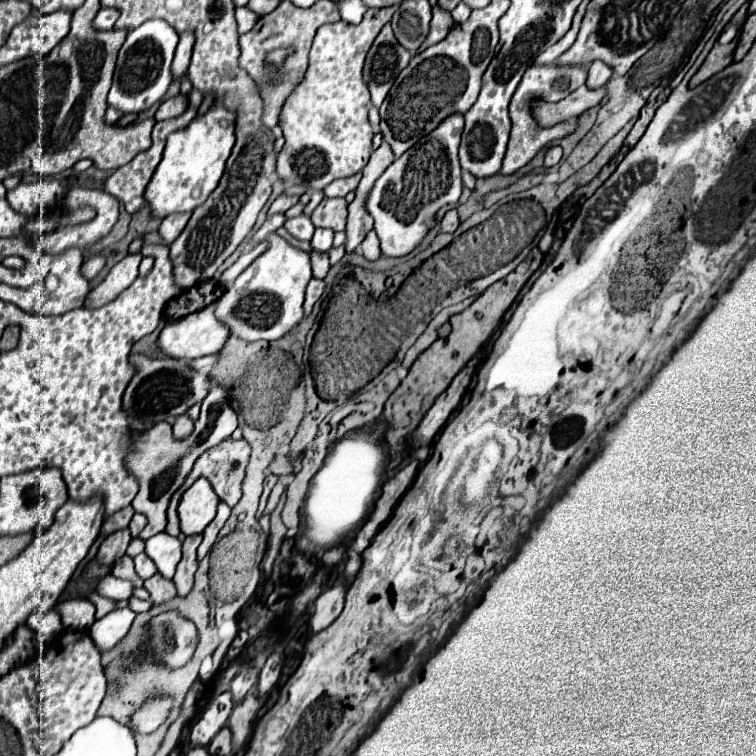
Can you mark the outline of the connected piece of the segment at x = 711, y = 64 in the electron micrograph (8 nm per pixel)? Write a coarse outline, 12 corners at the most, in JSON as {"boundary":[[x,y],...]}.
{"boundary":[[738,38],[714,44],[708,58],[690,80],[690,88],[702,84],[732,62]]}

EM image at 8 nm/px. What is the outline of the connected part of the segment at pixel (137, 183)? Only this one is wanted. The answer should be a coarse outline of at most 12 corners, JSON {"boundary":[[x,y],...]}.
{"boundary":[[188,106],[178,118],[156,122],[150,150],[118,168],[104,190],[128,214],[146,206],[144,190],[162,160],[168,134],[196,116]]}

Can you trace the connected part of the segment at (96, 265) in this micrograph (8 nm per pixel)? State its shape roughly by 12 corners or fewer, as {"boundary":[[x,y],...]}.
{"boundary":[[94,254],[84,260],[80,274],[92,280],[104,268],[106,258]]}

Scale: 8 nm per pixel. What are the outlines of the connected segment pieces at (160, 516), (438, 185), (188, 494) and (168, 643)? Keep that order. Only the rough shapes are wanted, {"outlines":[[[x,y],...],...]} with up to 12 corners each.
{"outlines":[[[230,392],[202,400],[190,436],[168,422],[132,434],[140,492],[148,518],[140,540],[164,532],[170,498],[202,452],[238,428]],[[448,116],[374,182],[380,250],[420,246],[462,194],[464,116]],[[198,478],[178,506],[184,536],[202,534],[220,498]],[[176,612],[150,622],[150,652],[184,666],[198,644],[196,626]]]}

